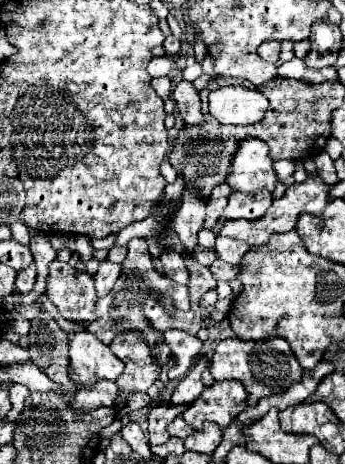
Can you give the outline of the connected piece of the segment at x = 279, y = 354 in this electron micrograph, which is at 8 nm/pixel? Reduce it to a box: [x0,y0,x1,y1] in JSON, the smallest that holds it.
[211,337,303,407]

